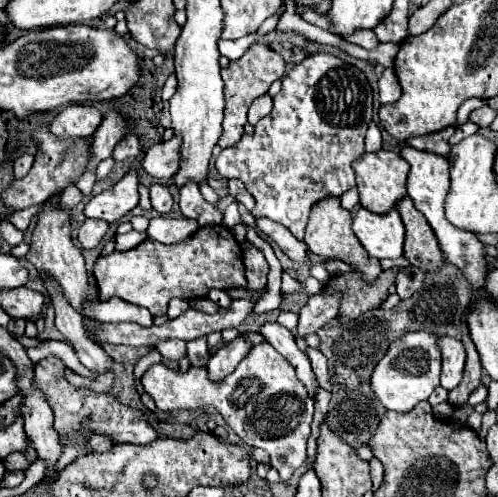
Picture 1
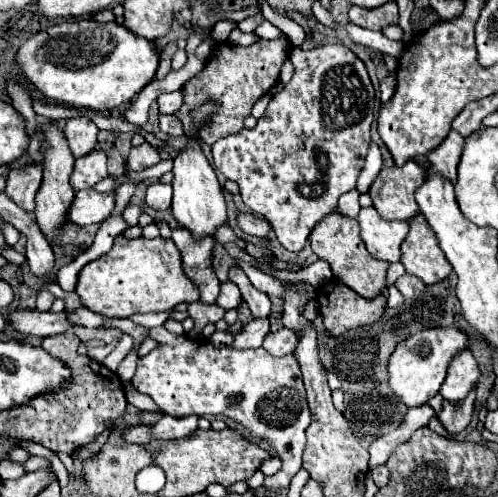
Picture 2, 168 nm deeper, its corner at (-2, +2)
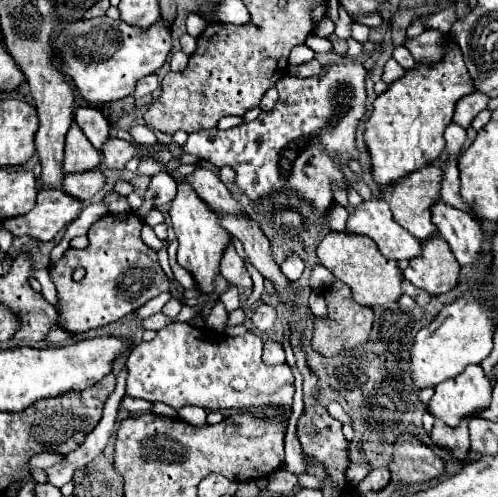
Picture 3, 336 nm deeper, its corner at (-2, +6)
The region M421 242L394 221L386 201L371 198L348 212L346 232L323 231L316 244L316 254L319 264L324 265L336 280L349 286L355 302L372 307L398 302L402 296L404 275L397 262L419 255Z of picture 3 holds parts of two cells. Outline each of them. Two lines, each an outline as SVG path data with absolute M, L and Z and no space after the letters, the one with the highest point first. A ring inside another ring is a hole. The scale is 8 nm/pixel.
M380 198L360 202L348 212L346 232L366 235L375 242L383 257L395 262L421 253L421 242L396 223L391 208Z
M325 229L318 244L316 254L319 264L324 265L336 280L349 286L353 299L359 305L372 307L398 302L402 296L402 271L397 262L381 255L373 240L366 235Z

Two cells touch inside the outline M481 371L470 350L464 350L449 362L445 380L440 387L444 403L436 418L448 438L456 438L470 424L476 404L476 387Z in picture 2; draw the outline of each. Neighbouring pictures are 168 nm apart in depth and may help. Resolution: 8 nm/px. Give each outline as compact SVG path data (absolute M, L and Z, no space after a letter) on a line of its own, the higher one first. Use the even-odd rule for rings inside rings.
M461 351L449 362L439 394L441 393L444 401L460 403L470 391L476 390L481 375L472 351Z
M476 390L470 391L460 403L444 401L442 404L443 409L436 418L443 425L448 438L456 438L470 424L476 404Z

